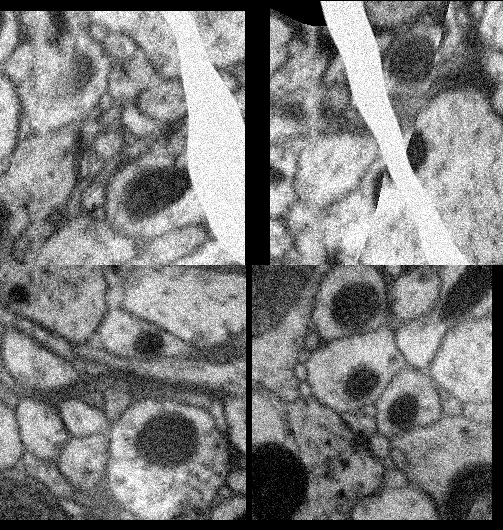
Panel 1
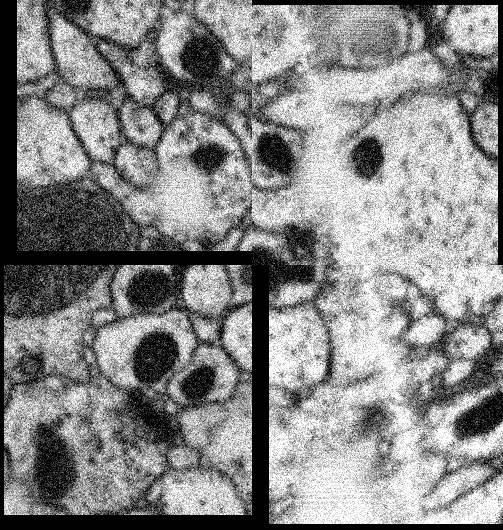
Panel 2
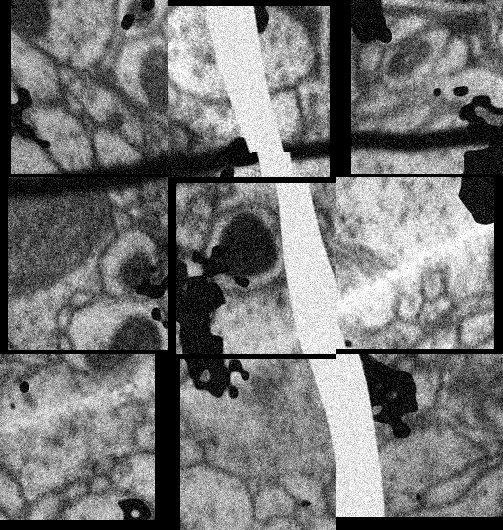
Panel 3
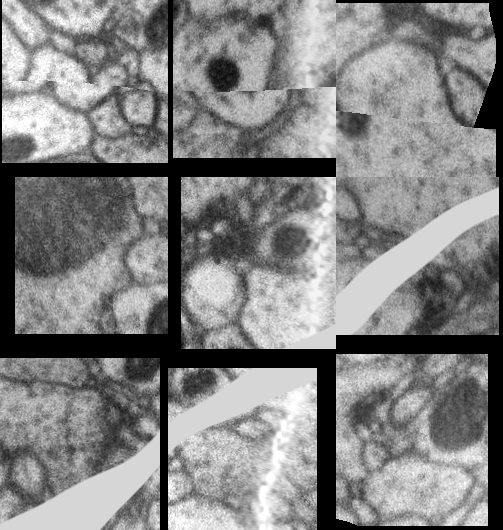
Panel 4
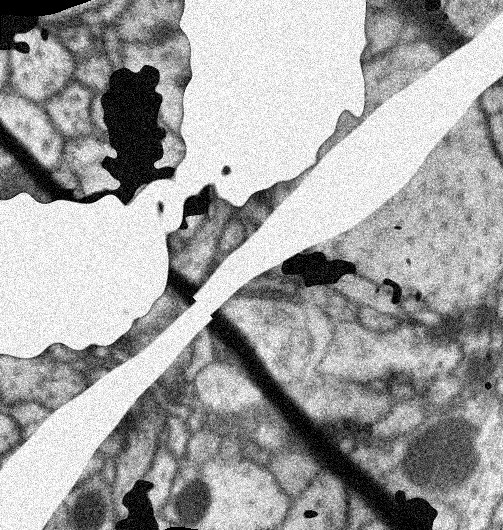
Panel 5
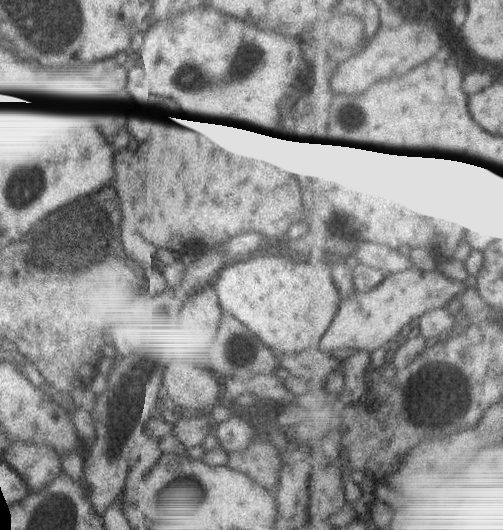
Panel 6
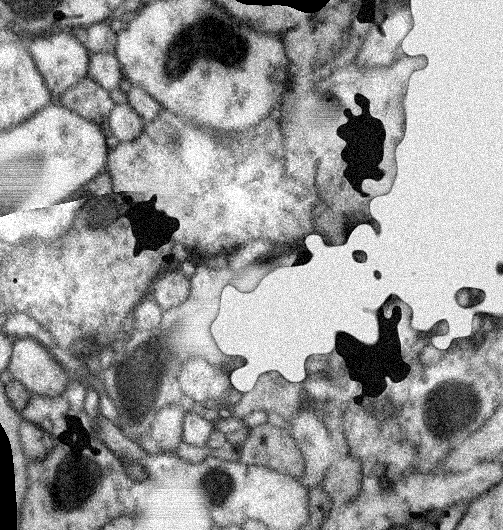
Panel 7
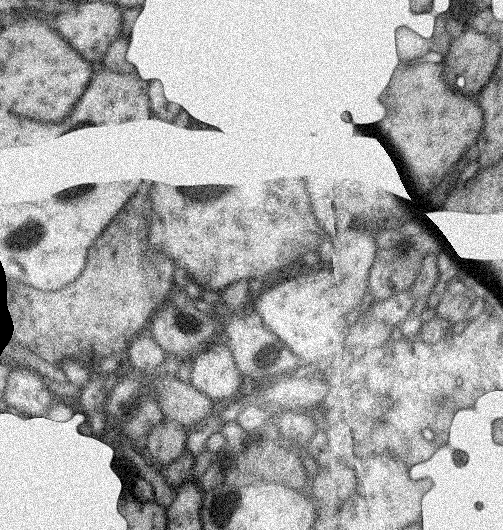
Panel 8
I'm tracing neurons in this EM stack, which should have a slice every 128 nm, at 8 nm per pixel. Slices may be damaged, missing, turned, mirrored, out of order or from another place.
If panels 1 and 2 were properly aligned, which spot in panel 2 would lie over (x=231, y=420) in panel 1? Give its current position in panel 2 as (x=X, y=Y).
(x=252, y=161)

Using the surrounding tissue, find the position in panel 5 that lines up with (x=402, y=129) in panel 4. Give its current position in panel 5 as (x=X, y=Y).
(x=422, y=187)

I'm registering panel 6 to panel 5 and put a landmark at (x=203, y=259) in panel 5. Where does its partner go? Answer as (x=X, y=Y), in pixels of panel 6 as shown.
(x=231, y=247)

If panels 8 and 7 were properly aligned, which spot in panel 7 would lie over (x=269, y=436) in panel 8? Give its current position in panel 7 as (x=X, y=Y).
(x=273, y=416)

